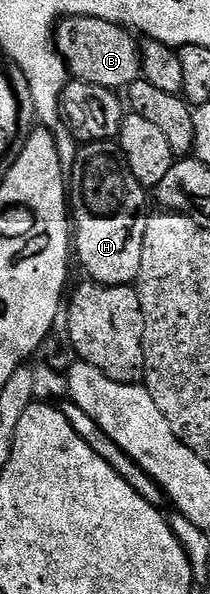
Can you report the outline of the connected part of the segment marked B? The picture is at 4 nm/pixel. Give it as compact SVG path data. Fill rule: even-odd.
M67 16L58 21L54 34L54 45L64 58L66 71L75 80L92 82L92 86L104 86L115 90L129 89L142 76L142 49L139 41L134 41L135 33L127 30L121 24L114 24L104 18L95 16Z

